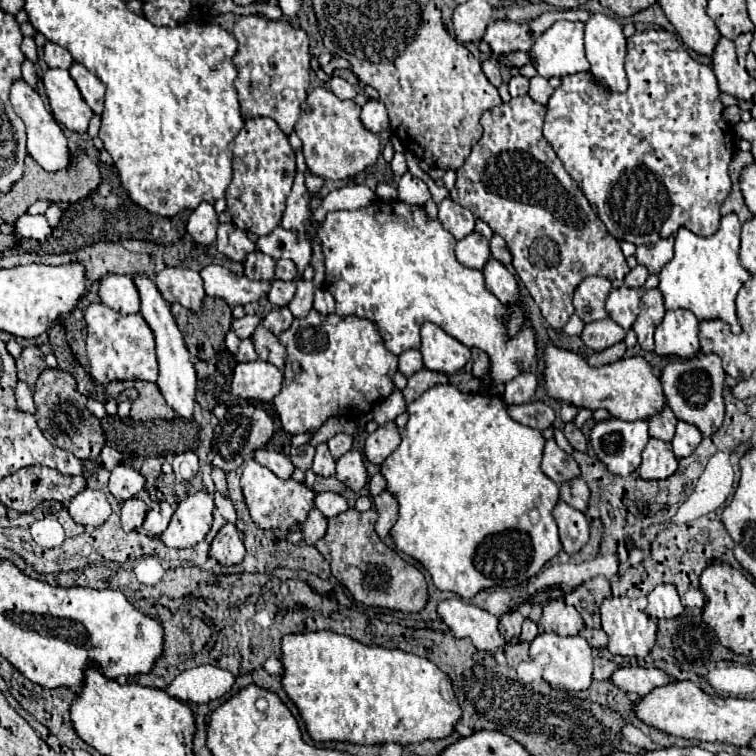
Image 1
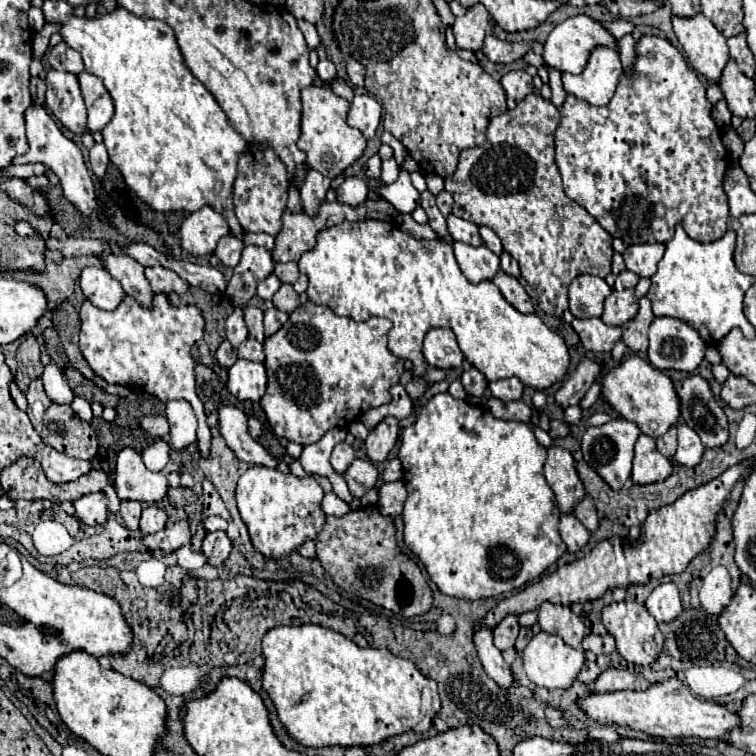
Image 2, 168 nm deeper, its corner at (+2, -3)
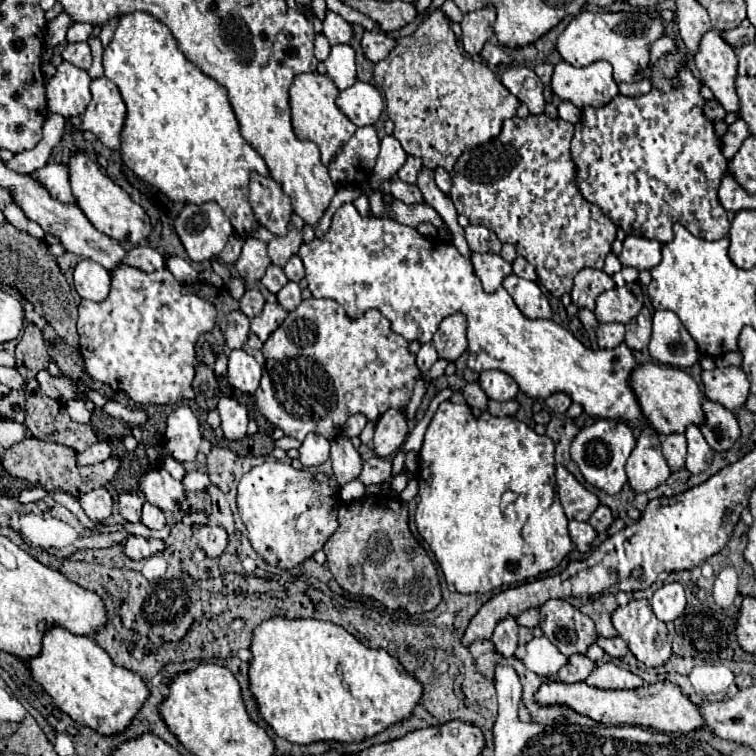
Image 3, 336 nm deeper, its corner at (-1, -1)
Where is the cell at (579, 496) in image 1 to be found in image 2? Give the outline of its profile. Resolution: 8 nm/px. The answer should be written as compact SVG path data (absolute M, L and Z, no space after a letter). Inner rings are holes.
M586 495L574 509L574 515L576 519L588 529L588 531L596 531L598 525L600 525L600 517L596 513L596 507L594 507L594 501L590 495Z

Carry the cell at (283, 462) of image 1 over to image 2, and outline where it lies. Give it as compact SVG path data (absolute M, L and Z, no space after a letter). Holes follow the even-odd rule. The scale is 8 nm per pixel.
M220 407L218 411L220 421L220 435L224 437L226 445L236 453L238 459L250 463L250 465L264 465L264 467L274 467L276 469L276 459L258 443L250 437L248 425L246 425L246 415L236 409L236 407Z

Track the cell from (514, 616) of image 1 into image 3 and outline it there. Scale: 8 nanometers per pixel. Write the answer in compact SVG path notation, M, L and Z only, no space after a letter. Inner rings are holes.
M507 617L507 619L497 623L493 637L491 637L497 653L501 653L503 657L515 655L515 651L517 651L517 631L519 631L519 625L517 625L515 617Z

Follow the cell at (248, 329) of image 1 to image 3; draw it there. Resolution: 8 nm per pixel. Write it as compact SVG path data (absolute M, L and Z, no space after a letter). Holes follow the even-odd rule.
M233 311L227 315L227 347L229 349L241 349L241 345L249 337L249 319L241 311Z

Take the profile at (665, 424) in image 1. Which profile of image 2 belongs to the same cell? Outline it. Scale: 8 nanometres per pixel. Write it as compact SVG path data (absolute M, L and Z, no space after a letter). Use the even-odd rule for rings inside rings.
M676 427L668 429L662 437L656 439L656 445L660 449L660 453L664 453L664 457L672 459L674 453L676 453Z

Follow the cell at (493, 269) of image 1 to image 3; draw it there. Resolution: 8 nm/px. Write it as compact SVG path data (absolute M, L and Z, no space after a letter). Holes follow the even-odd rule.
M509 275L503 281L503 287L513 297L515 305L519 307L519 311L525 317L529 317L529 319L547 319L547 317L551 317L549 301L547 301L547 297L543 295L543 291L539 289L539 285L535 281L527 281L527 279L521 279L517 275Z

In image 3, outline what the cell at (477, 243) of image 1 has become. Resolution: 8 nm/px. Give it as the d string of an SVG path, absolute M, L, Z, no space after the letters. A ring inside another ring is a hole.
M471 253L471 263L475 267L475 275L481 279L487 293L497 291L503 279L511 275L511 263L507 263L501 255L495 253Z

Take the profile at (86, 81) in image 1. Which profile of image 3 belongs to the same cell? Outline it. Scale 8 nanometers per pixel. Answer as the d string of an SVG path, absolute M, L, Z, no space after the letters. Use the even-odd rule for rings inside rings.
M97 77L91 81L93 101L83 113L83 129L91 131L103 145L119 149L119 133L125 121L125 103L119 95L115 83L107 77Z

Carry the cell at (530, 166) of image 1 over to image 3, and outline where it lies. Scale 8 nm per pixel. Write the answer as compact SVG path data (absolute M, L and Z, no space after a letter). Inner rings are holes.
M541 113L541 115L527 115L525 119L521 119L521 117L511 117L511 119L507 119L507 121L503 123L503 129L501 129L501 133L499 133L495 139L491 139L491 141L479 145L479 147L473 149L473 151L463 153L463 155L457 159L457 163L455 163L455 167L453 167L453 173L451 173L453 185L451 185L451 191L449 191L449 197L451 197L451 201L455 203L457 211L463 213L463 215L467 215L469 221L471 221L471 225L483 225L483 227L491 229L491 231L499 237L501 243L511 243L511 245L517 249L517 255L525 257L525 259L535 267L535 271L537 271L537 281L539 281L555 299L561 299L563 295L571 293L573 277L577 275L579 269L583 269L583 267L603 269L605 257L611 253L611 243L613 243L615 237L617 237L617 227L611 223L611 219L605 217L605 215L599 211L599 207L595 207L593 203L585 201L585 199L579 195L579 191L575 189L575 167L573 167L571 157L569 157L569 143L571 143L571 139L573 139L573 131L575 131L575 129L573 129L573 123L567 123L567 121L563 121L561 117L551 119L551 117L547 117L545 113Z

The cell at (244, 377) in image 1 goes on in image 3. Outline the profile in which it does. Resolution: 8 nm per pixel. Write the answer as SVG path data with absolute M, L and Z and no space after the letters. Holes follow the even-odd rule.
M235 349L229 355L229 383L243 391L243 393L255 393L261 381L261 365L247 355L243 349Z

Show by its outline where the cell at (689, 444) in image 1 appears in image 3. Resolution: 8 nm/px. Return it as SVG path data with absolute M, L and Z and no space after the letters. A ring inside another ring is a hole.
M689 425L687 431L685 431L685 437L687 437L687 461L685 461L685 467L691 473L705 471L709 467L709 463L711 463L713 451L707 445L703 433L699 431L697 425Z

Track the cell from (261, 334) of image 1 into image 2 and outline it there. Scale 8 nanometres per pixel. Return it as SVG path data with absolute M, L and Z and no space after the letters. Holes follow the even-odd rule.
M244 307L244 321L248 325L248 331L254 339L264 343L264 327L262 327L262 309L258 307Z

